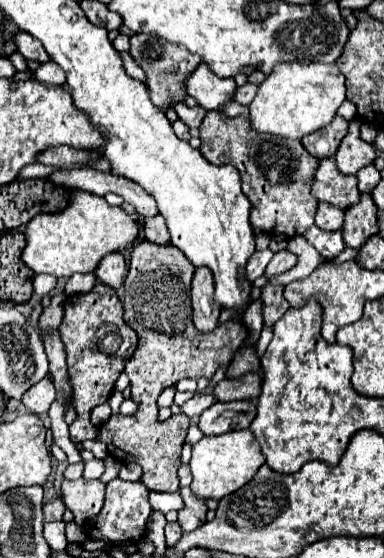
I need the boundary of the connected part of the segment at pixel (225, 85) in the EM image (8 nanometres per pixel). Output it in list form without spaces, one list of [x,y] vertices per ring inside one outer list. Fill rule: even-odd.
[[[204,62],[198,64],[198,68],[184,80],[184,84],[186,94],[196,98],[198,106],[204,110],[218,110],[220,104],[232,100],[236,88],[232,78],[218,78]]]

